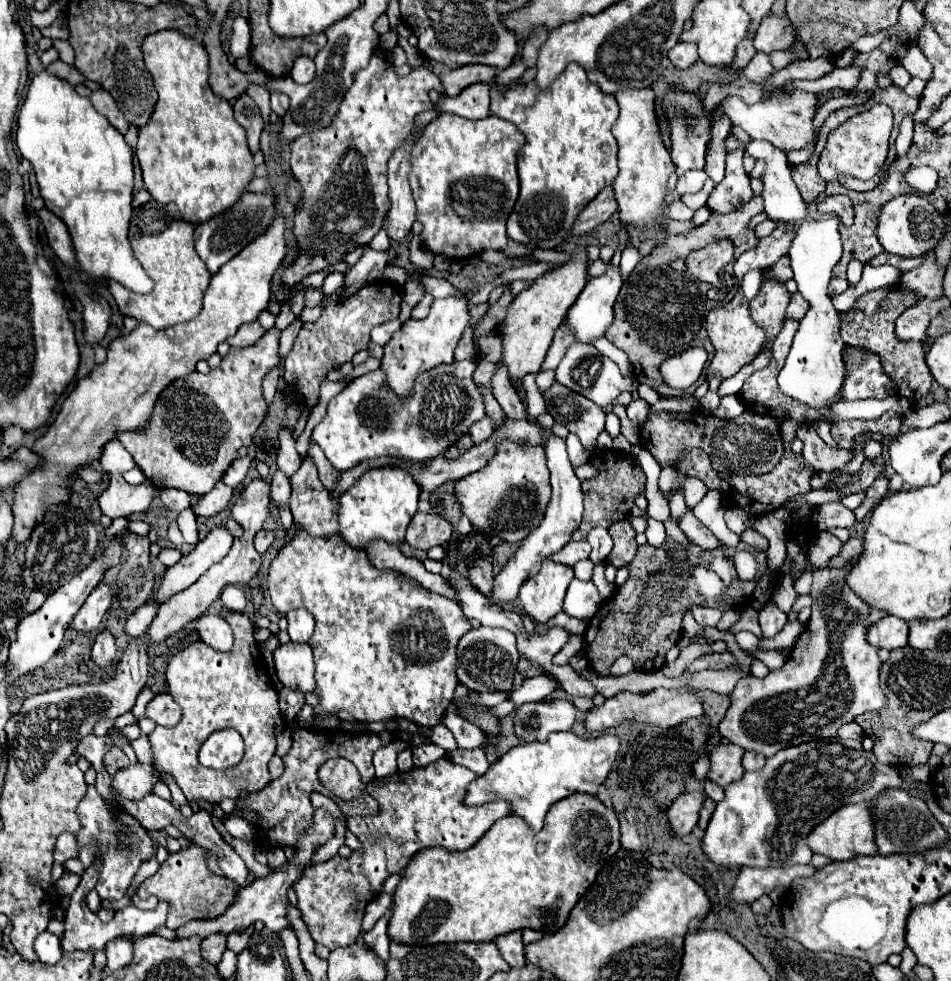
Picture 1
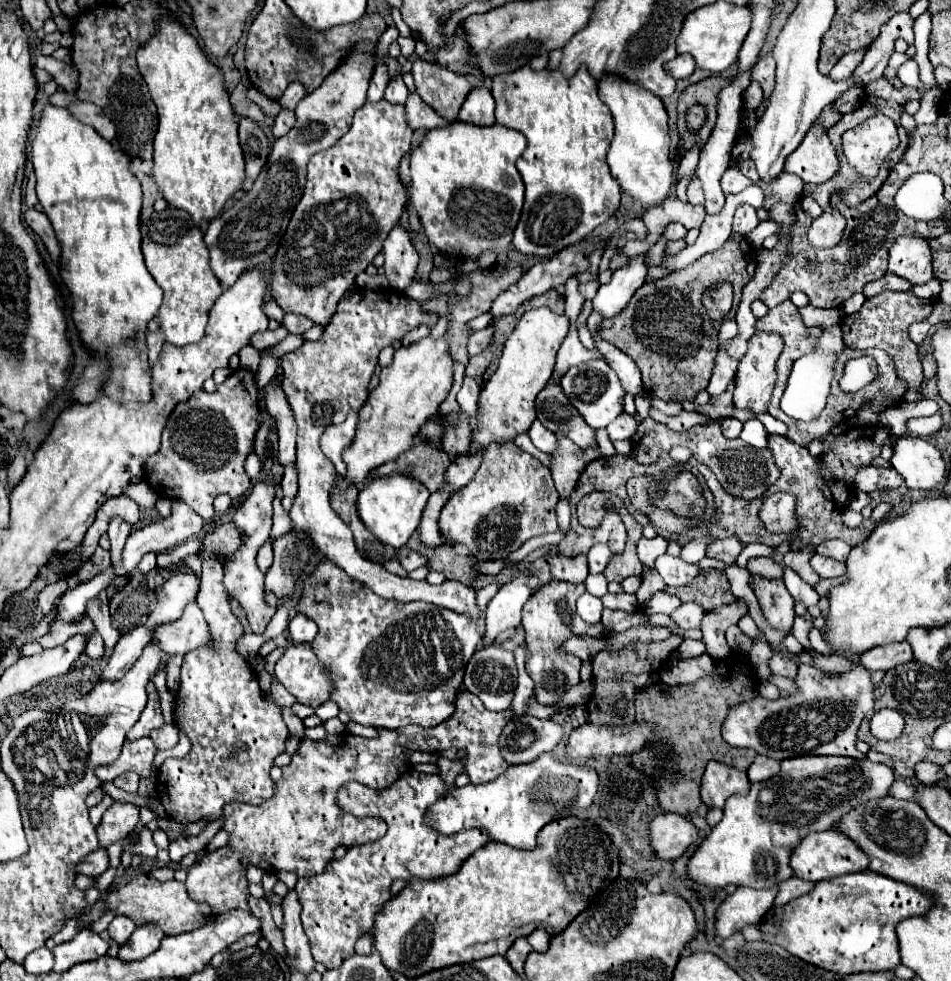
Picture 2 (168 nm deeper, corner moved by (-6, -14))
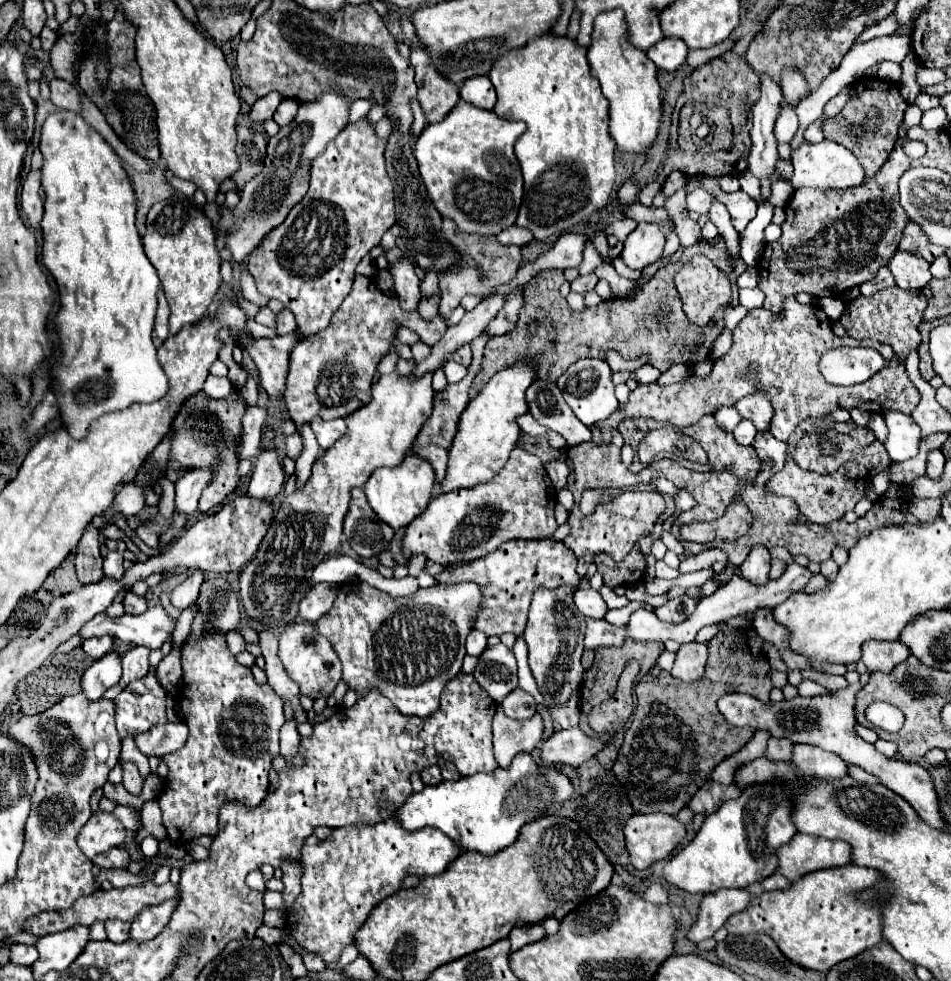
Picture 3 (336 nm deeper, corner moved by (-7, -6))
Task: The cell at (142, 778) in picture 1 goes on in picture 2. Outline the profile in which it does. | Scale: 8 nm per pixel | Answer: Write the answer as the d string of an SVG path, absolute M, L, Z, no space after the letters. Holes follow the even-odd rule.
M113 802L111 808L105 810L101 826L97 828L99 846L107 848L111 842L125 838L139 822L139 806L131 802Z

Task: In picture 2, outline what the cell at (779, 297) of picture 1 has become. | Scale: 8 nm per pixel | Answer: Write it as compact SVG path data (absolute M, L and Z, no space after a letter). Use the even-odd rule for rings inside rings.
M755 332L749 340L749 350L745 358L741 358L737 376L735 376L735 392L733 404L739 408L747 408L753 412L767 412L767 398L771 398L771 390L775 386L775 362L783 350L783 338L777 332Z

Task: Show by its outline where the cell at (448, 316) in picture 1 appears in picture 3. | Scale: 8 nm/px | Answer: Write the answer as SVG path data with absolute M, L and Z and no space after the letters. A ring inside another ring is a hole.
M392 372L392 374L382 376L376 384L372 384L372 402L368 406L362 406L360 410L356 410L356 414L350 414L348 418L344 418L348 426L344 438L340 438L340 442L328 448L314 462L312 474L302 488L282 498L280 510L276 512L274 522L268 534L264 536L260 550L256 552L256 558L252 558L252 562L248 562L240 570L240 598L242 598L244 612L250 620L256 620L268 630L284 628L286 624L296 620L298 602L304 598L304 594L310 588L314 568L328 554L340 550L342 546L342 522L350 506L352 488L364 486L376 468L382 468L382 466L394 468L404 460L406 452L416 440L416 434L420 432L422 424L428 420L432 412L432 398L434 398L432 374L422 376L420 380L414 380L412 376L398 376L396 372Z

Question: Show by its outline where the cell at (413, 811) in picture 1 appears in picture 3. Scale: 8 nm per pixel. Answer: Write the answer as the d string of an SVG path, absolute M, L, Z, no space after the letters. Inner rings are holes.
M392 820L378 822L376 826L336 828L326 840L310 836L302 846L302 892L290 918L286 918L286 928L306 952L318 954L326 964L334 964L342 948L354 942L356 930L370 912L384 898L396 894L406 876L436 876L458 854L460 850L440 830L408 832L400 830Z

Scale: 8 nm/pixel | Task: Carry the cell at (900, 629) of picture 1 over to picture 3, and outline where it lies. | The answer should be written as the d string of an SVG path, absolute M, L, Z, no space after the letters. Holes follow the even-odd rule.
M870 640L862 646L862 662L868 672L892 672L900 662L910 656L910 650L902 642L878 642Z

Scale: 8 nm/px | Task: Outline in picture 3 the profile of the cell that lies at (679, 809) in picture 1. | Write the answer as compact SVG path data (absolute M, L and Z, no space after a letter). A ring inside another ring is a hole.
M634 814L624 824L626 850L636 870L664 860L684 840L686 828L670 814Z

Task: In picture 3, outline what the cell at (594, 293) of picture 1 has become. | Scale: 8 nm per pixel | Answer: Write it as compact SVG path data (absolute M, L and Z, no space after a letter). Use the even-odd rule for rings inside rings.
M668 218L664 224L640 222L634 232L624 242L622 260L632 270L643 270L644 266L656 262L664 250L668 230L672 230L674 220Z

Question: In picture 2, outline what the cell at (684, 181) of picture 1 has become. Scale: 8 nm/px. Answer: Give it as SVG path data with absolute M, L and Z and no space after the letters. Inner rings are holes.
M699 180L691 182L691 186L687 188L687 196L689 196L689 202L691 202L691 204L703 204L705 196L703 196L703 190L701 190L701 186L699 186Z

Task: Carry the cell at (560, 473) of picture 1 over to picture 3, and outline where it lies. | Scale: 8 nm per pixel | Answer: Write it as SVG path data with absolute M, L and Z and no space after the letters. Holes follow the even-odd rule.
M472 630L466 638L466 652L470 656L480 656L484 652L484 648L486 648L486 636L480 634L478 630Z

